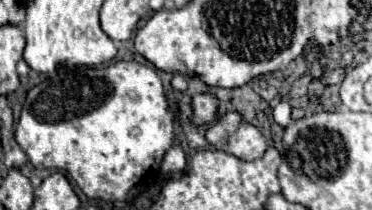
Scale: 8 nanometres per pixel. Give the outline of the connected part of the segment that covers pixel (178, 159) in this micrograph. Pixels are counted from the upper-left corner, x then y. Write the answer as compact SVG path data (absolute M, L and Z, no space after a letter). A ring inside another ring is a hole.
M171 146L169 152L165 154L163 162L161 162L161 172L163 174L171 174L171 172L181 172L186 167L185 152L181 146Z

